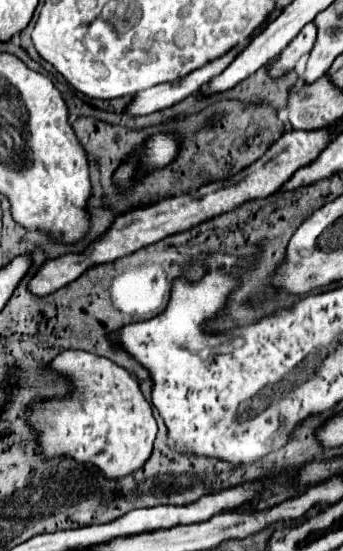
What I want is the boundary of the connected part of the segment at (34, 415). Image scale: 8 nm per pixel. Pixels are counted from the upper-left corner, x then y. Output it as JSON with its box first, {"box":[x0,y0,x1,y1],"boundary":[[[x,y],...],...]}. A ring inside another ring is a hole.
{"box":[28,352,158,478],"boundary":[[[62,352],[54,358],[52,368],[74,382],[74,396],[36,404],[28,410],[30,422],[42,432],[42,458],[66,454],[78,462],[98,466],[106,478],[136,472],[148,460],[158,432],[152,406],[144,400],[138,382],[108,358],[88,352]]]}

